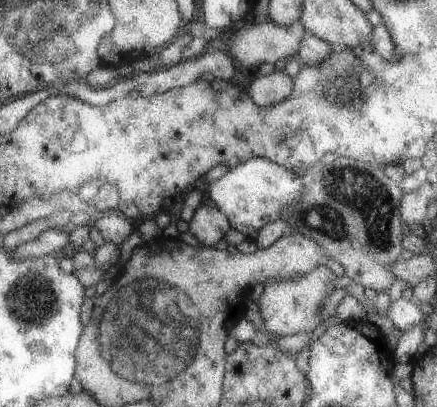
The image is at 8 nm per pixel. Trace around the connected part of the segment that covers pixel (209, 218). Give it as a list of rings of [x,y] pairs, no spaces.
[[[200,205],[190,222],[190,232],[201,242],[217,246],[231,232],[232,222],[219,207]]]

